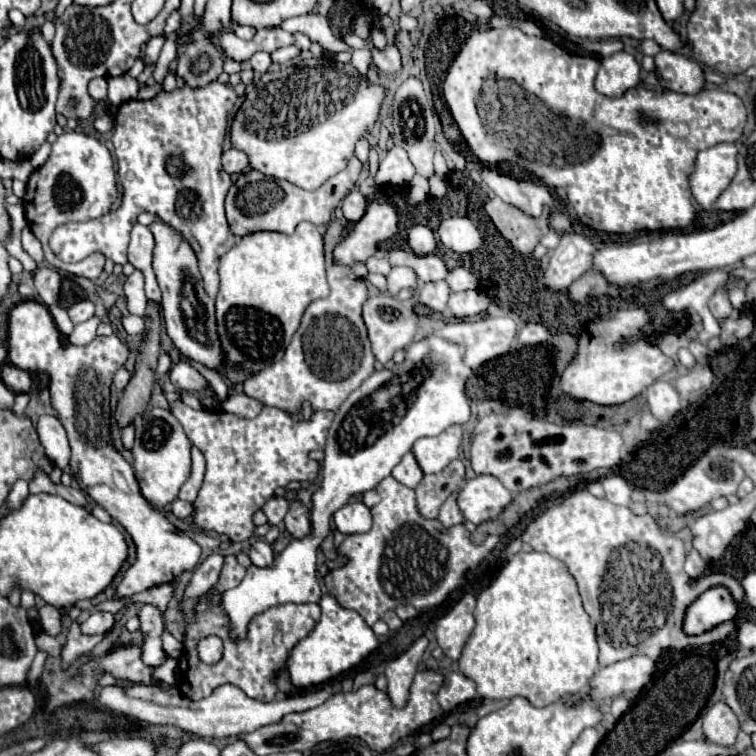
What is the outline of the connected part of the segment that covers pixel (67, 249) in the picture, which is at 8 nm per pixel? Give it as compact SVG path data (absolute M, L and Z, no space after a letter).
M209 83L209 87L193 91L191 87L181 87L171 93L161 91L157 97L149 101L127 101L119 107L115 115L115 127L113 127L113 145L117 155L117 167L119 167L119 179L123 185L123 203L117 211L105 213L101 219L93 219L87 223L67 223L65 227L57 227L49 239L49 247L53 253L67 261L81 261L93 253L101 253L113 263L125 265L127 263L127 247L129 247L129 233L131 227L137 221L137 215L143 211L159 215L161 221L177 227L189 243L193 243L193 249L197 251L199 269L205 281L205 291L211 299L217 297L219 291L219 259L237 243L237 237L229 231L227 219L225 219L225 195L231 187L231 175L223 171L221 165L221 151L223 141L227 135L227 119L237 103L237 93L231 85L221 83Z

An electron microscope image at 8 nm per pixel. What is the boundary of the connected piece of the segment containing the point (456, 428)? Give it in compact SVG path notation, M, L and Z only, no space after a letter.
M453 425L437 437L419 439L413 445L413 455L419 467L423 469L423 473L439 473L451 461L455 461L459 457L461 437L463 437L461 425Z

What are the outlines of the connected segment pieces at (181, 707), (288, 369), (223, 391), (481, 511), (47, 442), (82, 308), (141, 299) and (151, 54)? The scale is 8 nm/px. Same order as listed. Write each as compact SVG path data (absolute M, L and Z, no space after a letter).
M225 683L217 687L207 699L201 701L189 701L187 697L181 697L177 689L161 689L159 685L131 685L125 689L119 687L103 687L99 693L99 703L113 709L115 713L131 715L139 721L147 721L153 725L175 725L183 731L195 733L199 737L231 737L231 735L245 735L253 733L259 727L273 725L281 721L281 717L289 713L301 713L307 709L313 709L321 705L333 691L319 689L307 695L295 695L287 699L277 699L271 703L263 703L257 699L247 697L237 685Z
M337 263L327 269L327 279L331 287L329 297L315 299L307 307L281 363L275 363L245 381L243 389L249 397L291 415L297 415L305 401L311 403L313 411L337 411L373 373L373 363L377 359L371 353L371 343L361 317L361 307L369 297L367 285L363 279L355 277L349 267Z
M191 361L191 365L195 367L195 369L199 369L207 379L209 379L209 383L211 383L211 389L217 393L217 397L219 397L219 401L223 401L225 397L227 397L227 393L229 393L229 385L225 383L225 379L217 373L217 371L213 371L213 369L207 369L207 367L203 367L201 363L193 363Z
M477 475L475 479L465 481L457 501L463 517L481 525L483 521L495 519L513 501L513 493L493 475Z
M41 415L39 423L37 423L37 434L45 454L60 469L63 470L67 467L71 450L61 421L55 415Z
M79 301L73 307L69 307L69 317L73 323L83 323L91 319L95 313L95 305L91 301Z
M133 271L125 279L125 297L127 297L129 313L143 317L145 307L147 307L147 297L145 297L145 289L143 289L143 273L141 271Z
M163 35L149 39L149 43L147 43L147 47L145 47L145 57L143 57L145 65L153 65L153 63L157 61L159 51L161 51L161 47L163 47L163 41L165 41Z

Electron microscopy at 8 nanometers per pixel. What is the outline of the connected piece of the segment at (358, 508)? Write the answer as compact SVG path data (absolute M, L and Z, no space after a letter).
M353 501L343 505L335 515L333 521L337 525L337 529L345 535L353 535L353 533L367 533L373 525L371 519L371 511L365 507L365 503L361 501Z

